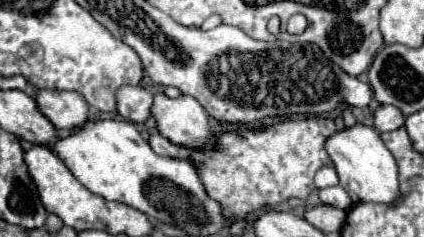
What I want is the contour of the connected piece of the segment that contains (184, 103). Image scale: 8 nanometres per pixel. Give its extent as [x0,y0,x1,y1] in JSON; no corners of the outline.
[152,93,212,147]

